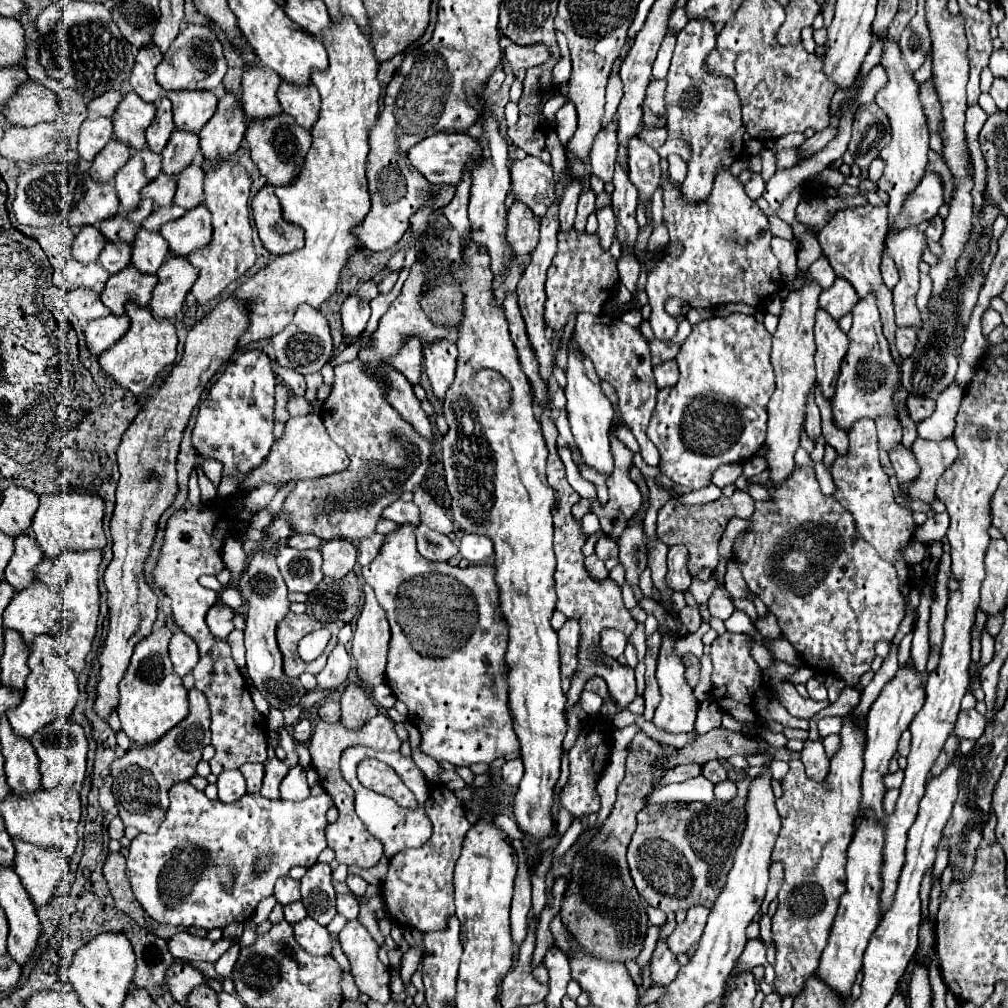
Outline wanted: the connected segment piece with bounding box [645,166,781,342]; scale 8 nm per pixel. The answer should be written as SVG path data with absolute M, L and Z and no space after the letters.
M721 166L715 174L713 192L709 198L701 202L687 202L681 186L675 186L671 180L667 180L661 186L663 192L663 222L669 230L669 246L681 246L681 254L667 254L663 250L663 256L657 260L653 270L647 274L645 292L649 296L651 306L651 328L657 336L657 340L671 340L677 332L677 322L671 320L671 316L665 312L665 302L669 298L679 298L687 302L691 308L715 308L717 304L725 302L743 302L747 306L757 306L761 300L773 296L779 290L781 272L779 272L779 260L771 254L771 230L769 230L769 218L767 214L757 206L755 200L751 200L739 182L737 176L729 172L727 166Z

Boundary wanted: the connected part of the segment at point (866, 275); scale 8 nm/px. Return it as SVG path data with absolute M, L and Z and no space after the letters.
M871 204L867 206L857 206L857 208L845 208L841 212L835 214L835 218L823 226L823 230L817 234L817 240L823 248L823 256L831 262L835 274L839 278L849 280L859 298L865 298L869 294L875 296L879 312L881 312L881 322L883 322L883 334L889 340L891 346L891 354L895 358L895 362L899 364L899 352L895 350L895 314L893 314L893 306L891 306L891 290L885 286L883 278L881 278L881 258L883 258L883 238L887 234L887 208L875 208Z

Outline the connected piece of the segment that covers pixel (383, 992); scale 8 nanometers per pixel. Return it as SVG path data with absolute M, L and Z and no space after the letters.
M349 920L339 932L339 942L351 962L351 974L357 988L371 1000L389 1002L389 968L377 958L379 944L371 938L367 928L359 920Z

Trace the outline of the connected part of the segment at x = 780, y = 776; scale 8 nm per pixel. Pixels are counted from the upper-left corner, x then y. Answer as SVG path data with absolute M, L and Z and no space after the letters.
M772 760L770 763L773 779L783 780L789 771L789 764L781 760Z

